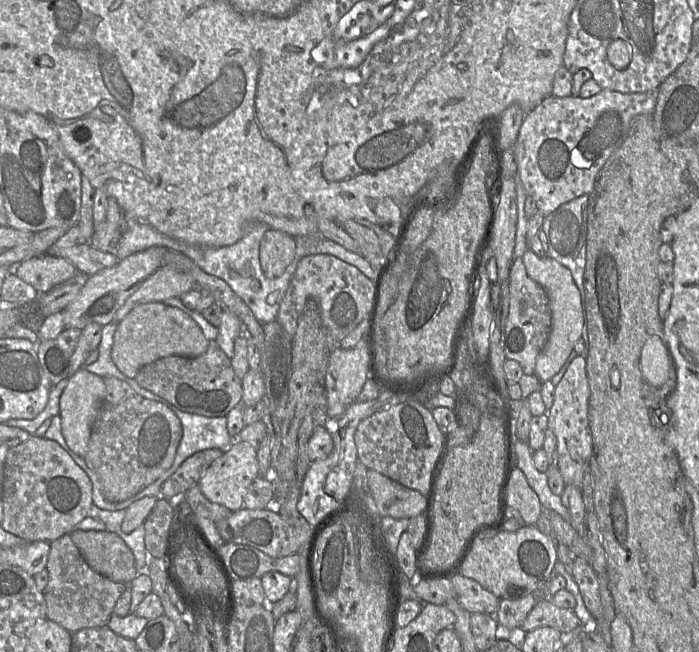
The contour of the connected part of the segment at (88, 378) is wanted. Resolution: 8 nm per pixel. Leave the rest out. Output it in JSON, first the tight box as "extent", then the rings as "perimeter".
{"extent":[60,367,105,458],"perimeter":[[[82,367],[68,379],[68,384],[60,397],[61,433],[68,447],[82,458],[88,451],[91,429],[105,394],[103,378]]]}

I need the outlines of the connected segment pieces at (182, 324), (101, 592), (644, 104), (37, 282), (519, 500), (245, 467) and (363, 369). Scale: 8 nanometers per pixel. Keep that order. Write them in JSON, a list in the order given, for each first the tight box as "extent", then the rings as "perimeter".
[{"extent":[111,302,209,379],"perimeter":[[[150,302],[136,306],[118,323],[111,357],[120,372],[134,379],[140,368],[147,364],[167,356],[196,358],[208,345],[209,340],[188,315],[163,302]]]},{"extent":[42,534,129,633],"perimeter":[[[70,534],[50,542],[45,569],[49,573],[48,583],[42,591],[46,602],[46,617],[70,633],[84,628],[107,626],[116,601],[129,585],[114,582],[91,569]]]},{"extent":[513,89,657,217],"perimeter":[[[602,89],[589,98],[550,95],[526,113],[513,151],[526,194],[535,200],[544,217],[560,205],[593,191],[602,167],[625,140],[632,118],[640,114],[653,114],[656,101],[657,91],[622,93]]]},{"extent":[14,253,79,295],"perimeter":[[[45,253],[22,261],[14,268],[14,273],[30,284],[39,295],[74,279],[79,272],[68,260]]]},{"extent":[507,468,542,525],"perimeter":[[[514,468],[507,490],[507,506],[519,511],[526,525],[535,525],[542,513],[542,506],[524,473]]]},{"extent":[198,440,259,512],"perimeter":[[[234,440],[230,449],[211,463],[200,477],[198,485],[203,495],[211,502],[235,512],[243,508],[244,497],[254,479],[259,476],[257,449],[241,440]]]},{"extent":[325,341,368,419],"perimeter":[[[364,341],[351,349],[337,346],[331,353],[325,376],[329,419],[339,419],[357,400],[368,379],[367,363]]]}]

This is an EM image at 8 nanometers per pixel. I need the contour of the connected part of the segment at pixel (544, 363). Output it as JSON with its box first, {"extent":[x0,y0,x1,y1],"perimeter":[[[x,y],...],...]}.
{"extent":[522,248,583,382],"perimeter":[[[529,248],[522,256],[528,276],[537,282],[546,292],[550,311],[550,334],[542,351],[537,357],[534,374],[546,382],[559,372],[574,348],[575,342],[582,336],[583,316],[580,292],[568,268],[549,256],[539,257]]]}

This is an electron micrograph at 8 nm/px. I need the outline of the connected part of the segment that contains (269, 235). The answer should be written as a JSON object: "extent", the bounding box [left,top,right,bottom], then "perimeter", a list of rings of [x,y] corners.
{"extent":[259,230,295,278],"perimeter":[[[267,230],[260,242],[259,252],[260,264],[265,277],[279,278],[292,263],[295,253],[294,237],[279,230]]]}

